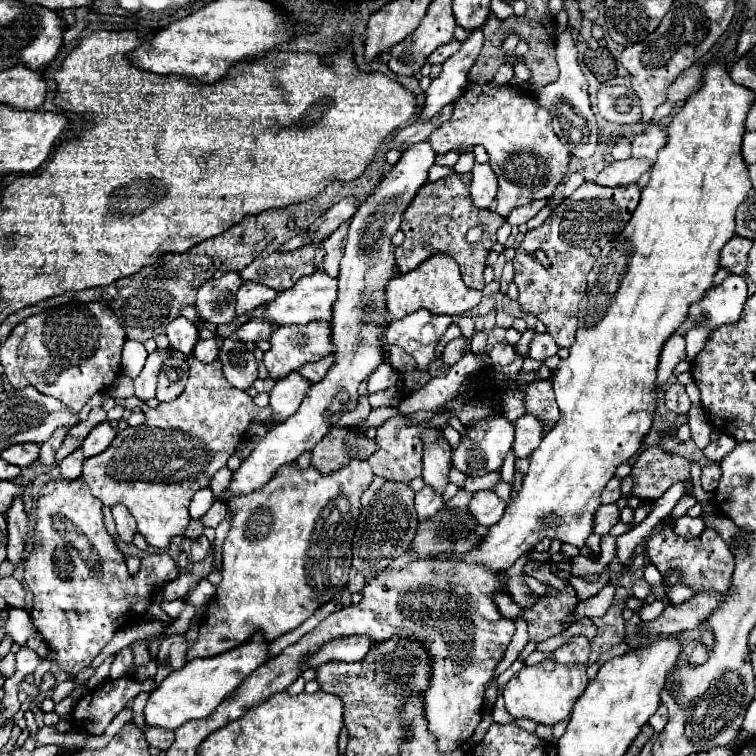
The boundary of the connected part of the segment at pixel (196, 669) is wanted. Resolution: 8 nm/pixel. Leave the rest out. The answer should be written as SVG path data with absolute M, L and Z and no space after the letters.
M254 632L250 644L232 648L230 652L212 658L196 658L186 662L182 670L170 672L164 678L164 682L150 692L148 704L144 708L146 724L176 730L188 720L210 716L268 658L270 658L270 642L264 640L262 632Z

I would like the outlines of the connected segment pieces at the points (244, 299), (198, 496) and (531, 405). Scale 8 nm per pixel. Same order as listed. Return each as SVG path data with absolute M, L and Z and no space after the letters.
M244 282L236 294L236 314L244 314L254 310L256 306L262 306L270 300L274 300L278 292L274 292L274 288L266 288L264 284L258 282Z
M200 488L200 490L194 494L192 502L190 502L190 518L192 518L192 520L202 518L202 516L208 512L208 508L212 506L212 502L214 502L212 490L210 490L210 488Z
M536 380L526 386L524 396L526 414L532 414L544 424L556 424L558 422L558 404L554 400L554 386L552 380Z

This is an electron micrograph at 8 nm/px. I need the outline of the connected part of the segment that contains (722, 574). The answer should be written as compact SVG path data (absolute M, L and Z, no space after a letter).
M668 522L668 528L656 532L656 536L648 538L646 548L648 548L648 558L650 562L666 574L672 568L678 568L682 572L682 582L692 586L696 592L704 590L714 590L714 592L726 592L730 588L732 572L734 572L734 556L728 550L726 542L714 532L714 530L704 530L698 538L692 540L678 540L672 530L674 522Z

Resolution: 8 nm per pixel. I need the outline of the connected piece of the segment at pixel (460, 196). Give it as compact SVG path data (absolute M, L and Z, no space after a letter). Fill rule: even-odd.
M470 172L466 174L450 174L448 178L426 182L410 202L410 206L404 212L402 218L402 230L406 234L404 242L396 248L396 266L400 272L410 272L418 264L422 264L426 258L430 258L436 252L444 252L452 256L462 272L462 280L468 288L482 290L484 288L484 268L486 268L486 256L492 250L492 244L496 242L496 230L506 222L506 218L498 216L496 212L490 212L488 208L474 208L470 200ZM476 224L486 224L484 236L468 244L466 232L468 228Z

